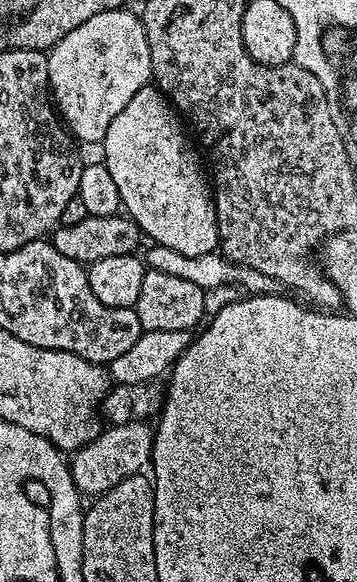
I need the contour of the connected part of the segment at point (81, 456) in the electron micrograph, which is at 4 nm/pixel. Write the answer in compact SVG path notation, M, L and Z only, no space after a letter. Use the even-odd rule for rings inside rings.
M149 421L110 426L103 429L88 445L73 451L68 463L71 476L81 493L97 496L108 492L128 476L143 473L154 457L154 432L155 427Z

